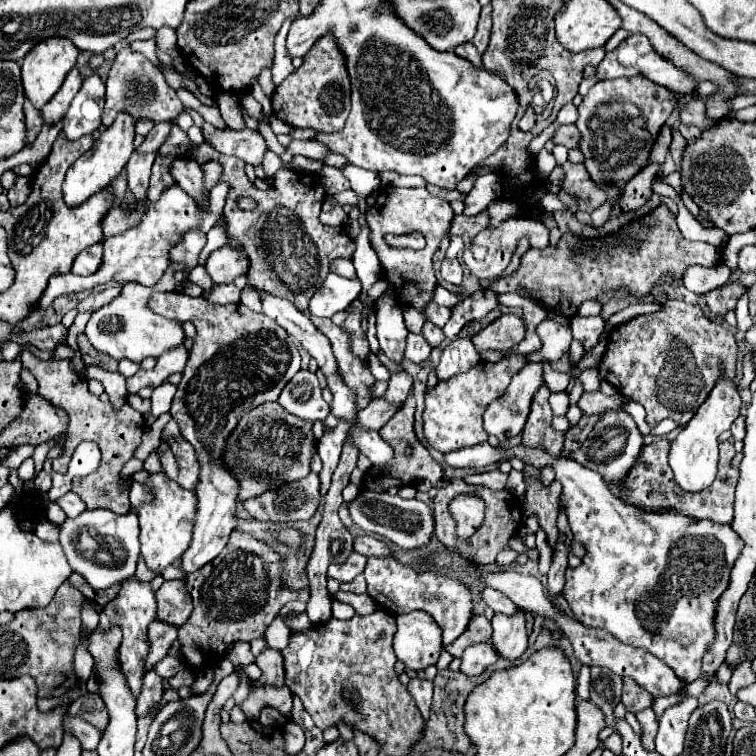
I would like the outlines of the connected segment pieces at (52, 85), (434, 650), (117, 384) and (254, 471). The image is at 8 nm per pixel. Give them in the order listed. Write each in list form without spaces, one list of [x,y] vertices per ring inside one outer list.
[[[58,36],[42,40],[40,44],[36,44],[36,48],[32,48],[32,52],[28,52],[28,56],[22,62],[22,84],[26,96],[32,100],[36,108],[42,108],[58,92],[60,84],[64,82],[64,76],[76,64],[78,54],[80,50],[76,48],[76,44],[72,44],[72,40]]]
[[[410,612],[406,616],[396,616],[396,620],[396,658],[412,670],[424,670],[430,664],[436,664],[442,650],[442,630],[432,620],[432,616],[426,612]]]
[[[88,366],[88,378],[100,380],[104,384],[104,390],[110,396],[114,408],[120,408],[126,402],[128,390],[126,390],[126,380],[120,372],[108,372],[100,366]]]
[[[264,402],[244,414],[230,432],[224,446],[224,468],[238,482],[238,500],[258,498],[286,482],[302,480],[310,474],[310,460],[316,454],[316,438],[310,420],[300,420],[278,402]]]

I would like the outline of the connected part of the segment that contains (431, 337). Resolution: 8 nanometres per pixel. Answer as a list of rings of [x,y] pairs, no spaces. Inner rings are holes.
[[[426,322],[426,324],[424,324],[422,336],[426,338],[426,342],[428,342],[430,346],[438,346],[438,344],[444,342],[444,332],[442,332],[442,328],[434,326],[432,322]]]

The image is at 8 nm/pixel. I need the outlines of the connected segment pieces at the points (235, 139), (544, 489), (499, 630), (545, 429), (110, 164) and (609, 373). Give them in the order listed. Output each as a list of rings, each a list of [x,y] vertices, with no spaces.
[[[204,122],[202,126],[206,140],[222,154],[236,156],[244,160],[246,164],[260,166],[264,160],[264,154],[268,152],[266,140],[258,130],[244,130],[244,132],[232,132],[232,130],[216,130],[212,124]]]
[[[526,464],[524,468],[524,482],[528,490],[528,504],[526,504],[526,514],[530,516],[532,512],[538,514],[540,518],[540,528],[546,532],[550,546],[554,548],[556,538],[558,538],[558,528],[556,528],[556,518],[558,518],[558,498],[562,492],[560,482],[552,482],[550,486],[544,486],[540,480],[540,470]]]
[[[518,608],[512,616],[494,614],[492,618],[492,644],[498,648],[498,654],[506,658],[520,658],[528,648],[528,628],[526,628],[526,614]]]
[[[542,384],[532,398],[532,408],[522,432],[522,440],[528,448],[548,448],[548,454],[556,456],[562,452],[564,434],[552,428],[552,410],[548,406],[548,396],[550,390],[546,384]]]
[[[120,112],[116,116],[116,120],[112,122],[112,126],[108,126],[108,130],[104,130],[100,134],[100,138],[94,142],[94,146],[84,152],[66,172],[66,180],[64,180],[64,200],[68,206],[80,206],[84,200],[88,200],[92,194],[96,194],[98,190],[106,188],[126,166],[130,154],[134,152],[134,128],[136,128],[136,118],[130,112]]]
[[[668,300],[656,314],[636,316],[616,326],[608,336],[608,350],[598,370],[600,378],[610,382],[624,398],[640,402],[646,408],[646,422],[650,428],[656,428],[664,418],[682,426],[682,422],[688,422],[706,400],[712,384],[716,384],[720,360],[724,360],[728,376],[734,376],[738,360],[734,334],[710,320],[700,306]]]

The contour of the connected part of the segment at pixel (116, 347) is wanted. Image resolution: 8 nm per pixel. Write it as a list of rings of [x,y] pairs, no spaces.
[[[169,266],[162,278],[152,288],[150,286],[142,286],[138,282],[126,282],[122,286],[122,292],[110,304],[102,306],[100,310],[96,310],[90,316],[90,322],[86,326],[86,336],[92,342],[92,346],[96,350],[116,358],[116,360],[128,358],[132,362],[142,362],[148,356],[158,358],[164,352],[170,352],[172,348],[182,346],[184,340],[186,340],[182,322],[158,316],[156,312],[152,312],[148,308],[150,294],[179,286],[179,282],[174,278],[174,271],[179,270],[179,268],[177,266]]]

